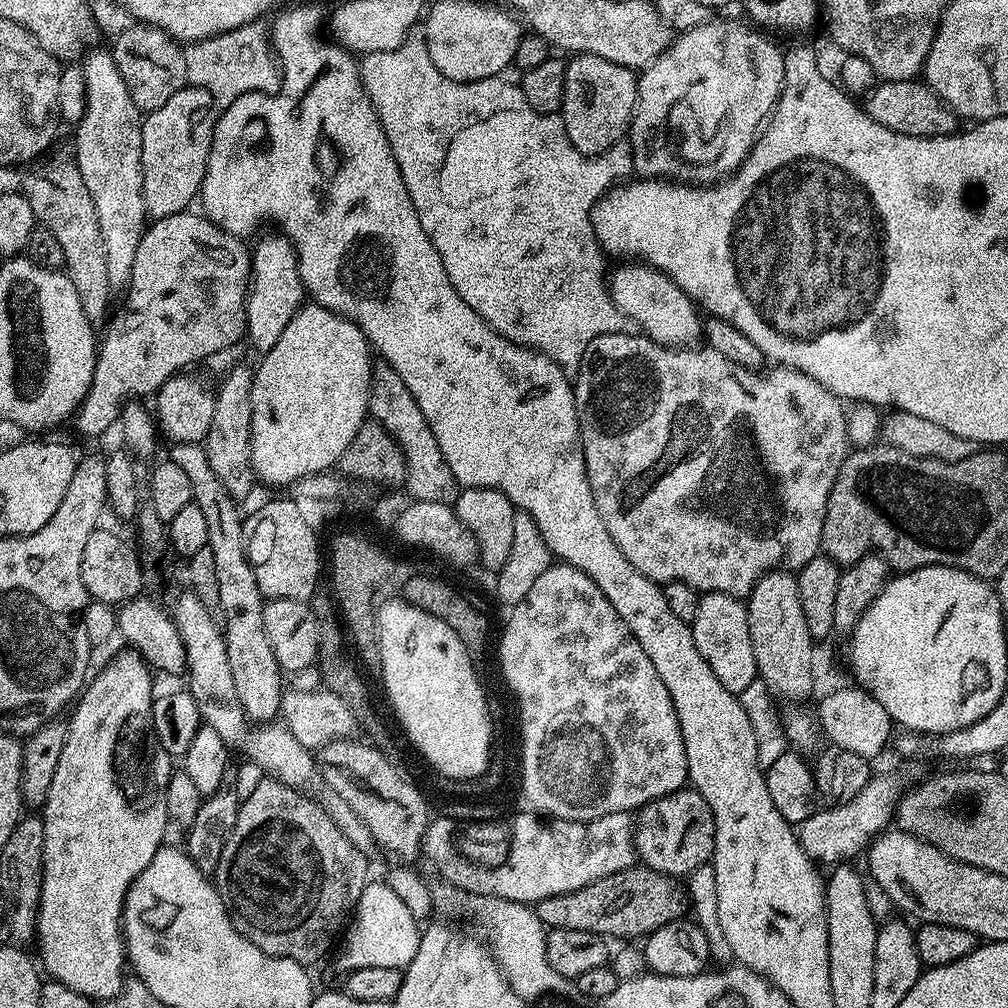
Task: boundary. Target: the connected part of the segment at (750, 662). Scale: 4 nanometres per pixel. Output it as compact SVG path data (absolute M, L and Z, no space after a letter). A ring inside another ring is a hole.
M721 592L703 593L698 602L698 614L694 614L690 627L698 654L706 658L710 670L714 670L714 678L718 678L726 690L739 694L758 679L754 646L750 642L748 609L743 599Z

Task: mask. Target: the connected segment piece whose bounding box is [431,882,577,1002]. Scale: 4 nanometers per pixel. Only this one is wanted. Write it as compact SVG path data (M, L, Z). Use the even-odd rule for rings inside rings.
M443 882L436 884L431 887L433 909L438 914L440 912L450 916L474 914L481 924L489 929L486 938L496 963L504 973L511 989L521 1000L536 1002L548 993L569 998L568 996L577 993L575 983L566 976L558 974L550 966L545 948L548 932L533 907L510 902L508 899L496 899L493 896L470 895L466 891L458 890L452 884Z

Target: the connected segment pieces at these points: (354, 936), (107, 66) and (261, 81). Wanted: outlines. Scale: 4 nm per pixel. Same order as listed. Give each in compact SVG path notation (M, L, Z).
M369 882L362 890L362 898L358 898L350 923L343 933L344 945L340 948L336 964L344 974L362 970L366 966L390 966L403 970L408 967L414 954L418 954L421 931L421 925L414 914L406 910L398 894L390 890L387 882Z
M111 51L91 52L82 60L88 101L86 114L74 128L74 159L80 168L82 182L86 182L86 190L90 190L90 198L94 198L94 214L98 214L98 230L102 234L102 246L106 254L106 278L113 290L124 290L128 287L130 270L134 270L134 254L138 254L138 242L144 237L146 227L142 194L142 113L130 98L130 90L126 90L126 82L122 82L122 74L118 74L118 66Z
M267 23L243 24L229 32L220 32L205 40L191 41L184 48L188 84L212 95L217 105L233 104L242 94L280 91L282 79L277 57L274 55L270 28Z

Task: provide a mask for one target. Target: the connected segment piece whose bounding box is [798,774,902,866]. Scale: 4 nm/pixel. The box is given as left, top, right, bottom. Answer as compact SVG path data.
M873 775L866 786L862 786L862 791L850 798L850 802L821 807L798 825L802 850L820 866L836 866L845 858L852 858L848 856L856 856L859 852L861 855L893 823L901 795L902 787L898 777Z

